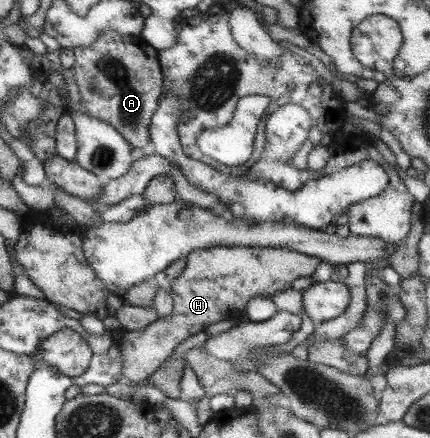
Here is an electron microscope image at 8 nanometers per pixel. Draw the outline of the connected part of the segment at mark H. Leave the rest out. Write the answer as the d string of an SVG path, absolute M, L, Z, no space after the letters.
M241 246L211 247L210 249L195 249L184 258L184 267L180 275L170 280L171 298L173 308L171 317L156 320L147 328L133 332L123 332L118 348L122 355L122 377L129 380L132 384L141 384L145 381L161 364L165 362L181 343L181 341L203 331L204 328L219 321L231 320L241 316L244 309L253 297L272 297L275 293L290 289L293 280L309 278L315 272L317 265L321 262L318 258L309 257L301 253L290 251L286 248L257 248Z

